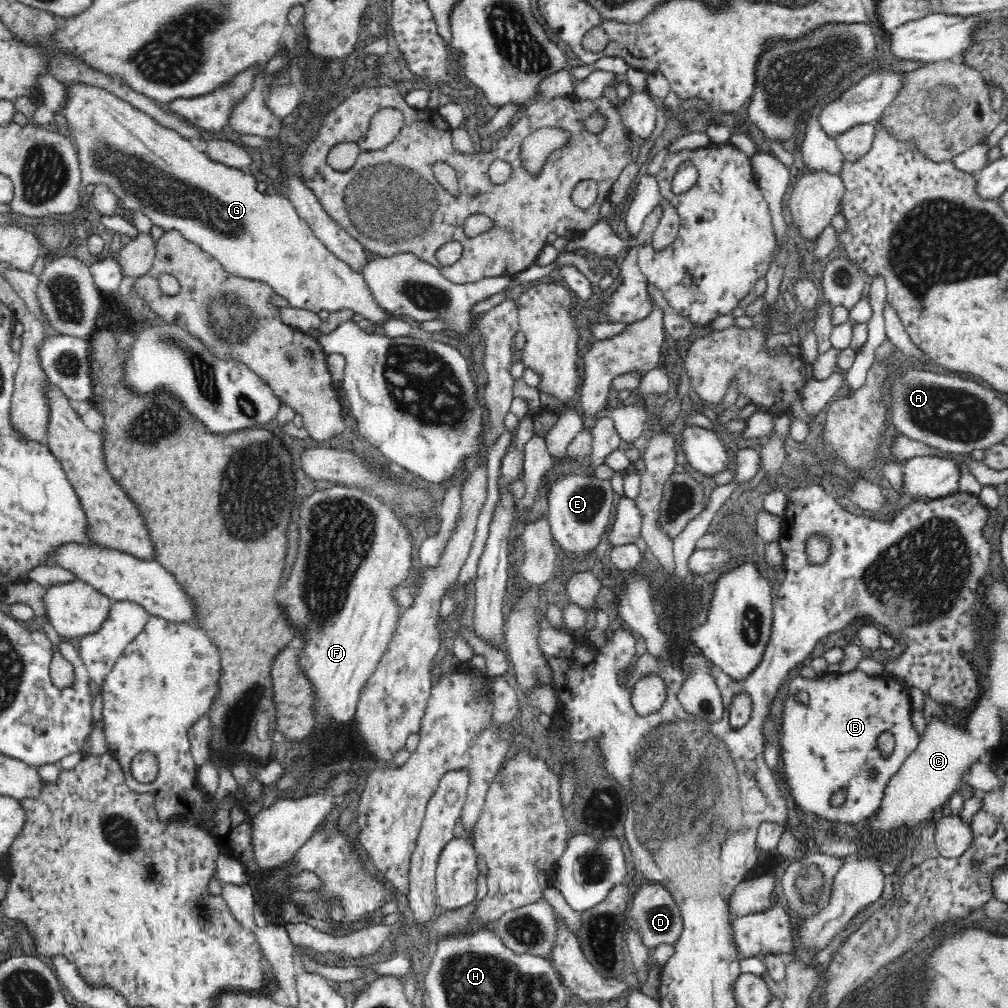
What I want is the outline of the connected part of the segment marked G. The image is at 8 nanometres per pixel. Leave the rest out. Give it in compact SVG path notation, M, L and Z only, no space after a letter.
M76 80L60 81L60 86L64 87L60 114L68 122L71 139L76 140L82 186L104 184L119 199L122 208L143 212L164 231L180 232L185 240L215 256L233 275L268 283L278 296L285 298L289 307L316 313L350 309L381 327L393 318L375 299L364 275L352 270L313 236L289 199L279 193L260 194L254 175L214 161L206 152L198 152L194 142L188 142L176 130L162 126L106 88Z

